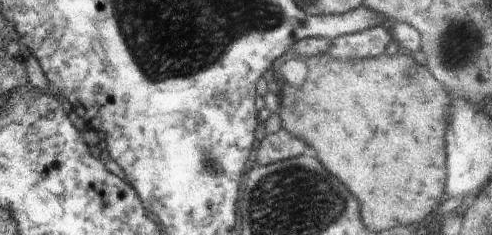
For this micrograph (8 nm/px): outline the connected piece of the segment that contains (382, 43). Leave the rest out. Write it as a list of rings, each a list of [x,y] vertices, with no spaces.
[[[387,25],[374,26],[333,39],[330,53],[336,57],[378,57],[384,54],[391,39],[392,33]]]

